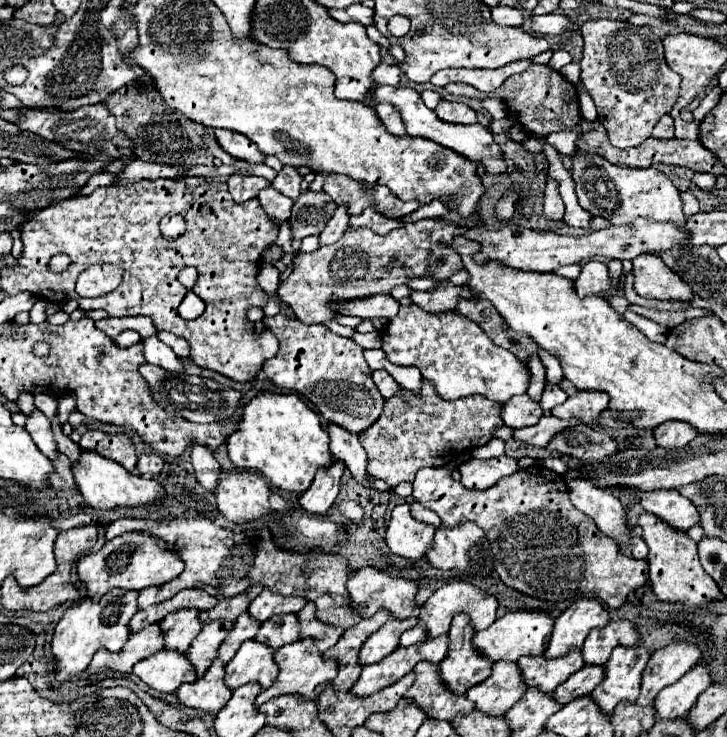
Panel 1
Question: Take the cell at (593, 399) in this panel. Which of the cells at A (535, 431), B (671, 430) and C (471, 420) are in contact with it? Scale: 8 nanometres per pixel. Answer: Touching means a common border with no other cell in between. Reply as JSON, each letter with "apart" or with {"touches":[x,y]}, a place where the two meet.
{"A":{"touches":[568,418]},"B":"apart","C":"apart"}

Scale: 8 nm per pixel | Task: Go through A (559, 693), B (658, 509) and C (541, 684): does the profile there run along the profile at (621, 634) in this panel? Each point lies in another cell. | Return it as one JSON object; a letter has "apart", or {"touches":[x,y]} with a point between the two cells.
{"A":{"touches":[594,664]},"B":"apart","C":{"touches":[581,657]}}

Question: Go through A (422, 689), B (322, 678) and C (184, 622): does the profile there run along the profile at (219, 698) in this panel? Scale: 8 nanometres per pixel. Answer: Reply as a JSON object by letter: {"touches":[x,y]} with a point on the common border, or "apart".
{"A":"apart","B":"apart","C":"apart"}

